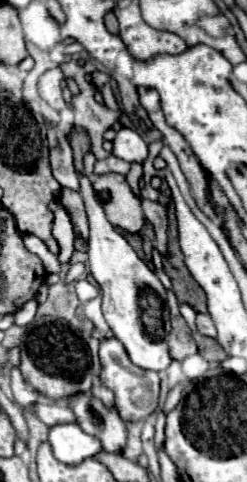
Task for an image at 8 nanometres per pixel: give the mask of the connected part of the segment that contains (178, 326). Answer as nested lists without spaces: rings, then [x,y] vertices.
[[[168,293],[168,307],[170,307],[170,323],[172,331],[168,335],[168,347],[170,347],[170,357],[172,359],[186,359],[188,355],[196,353],[196,343],[192,337],[192,331],[188,329],[186,321],[182,319],[178,311],[178,301],[174,293]]]

